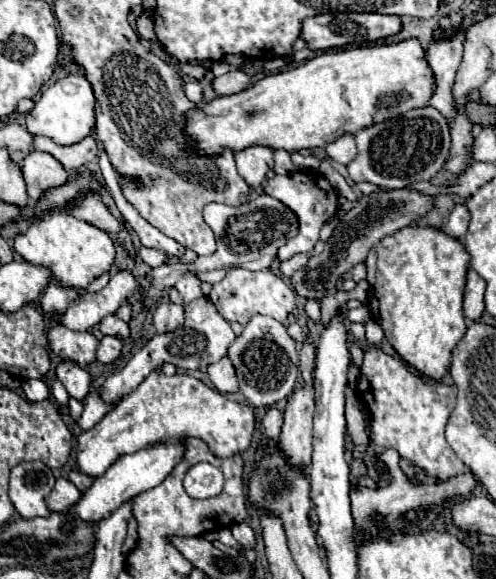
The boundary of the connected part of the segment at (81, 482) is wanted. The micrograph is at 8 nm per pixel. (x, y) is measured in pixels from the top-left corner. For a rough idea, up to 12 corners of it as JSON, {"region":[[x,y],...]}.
{"region":[[79,471],[69,473],[71,481],[81,493],[93,485],[91,477]]}

